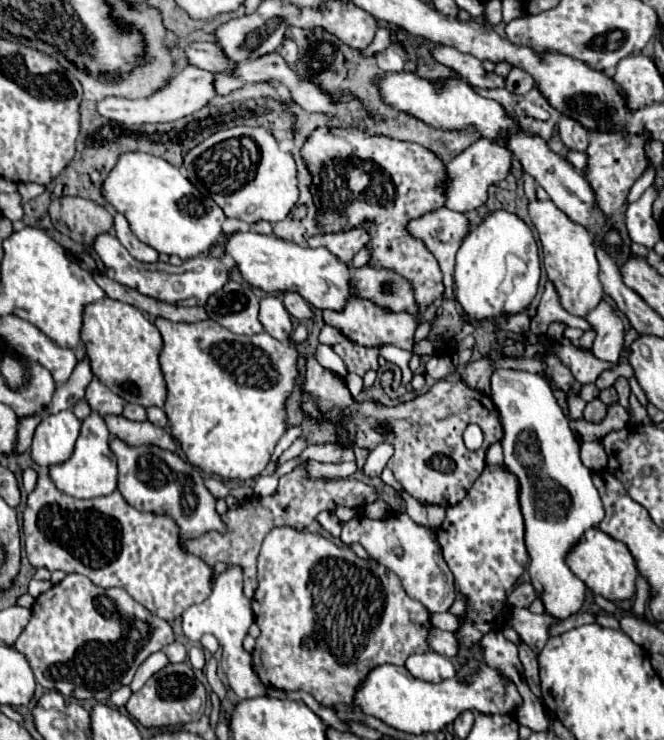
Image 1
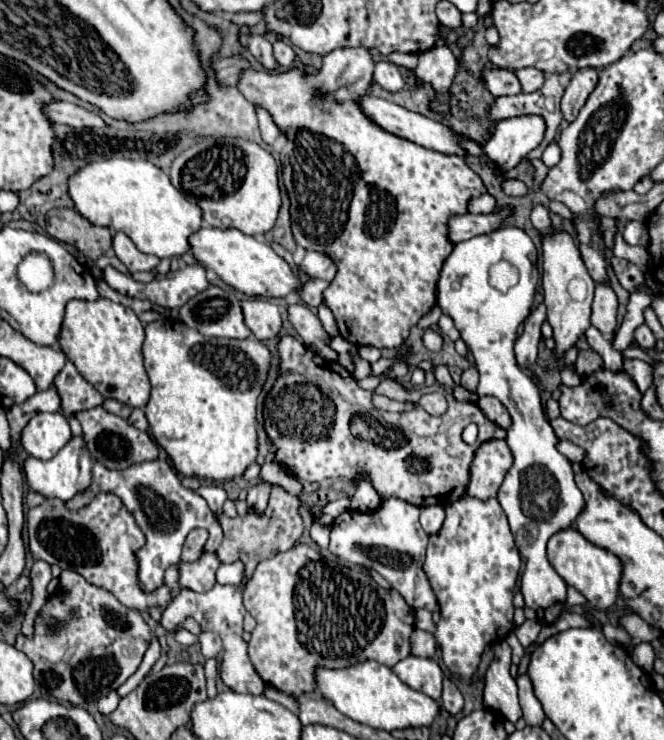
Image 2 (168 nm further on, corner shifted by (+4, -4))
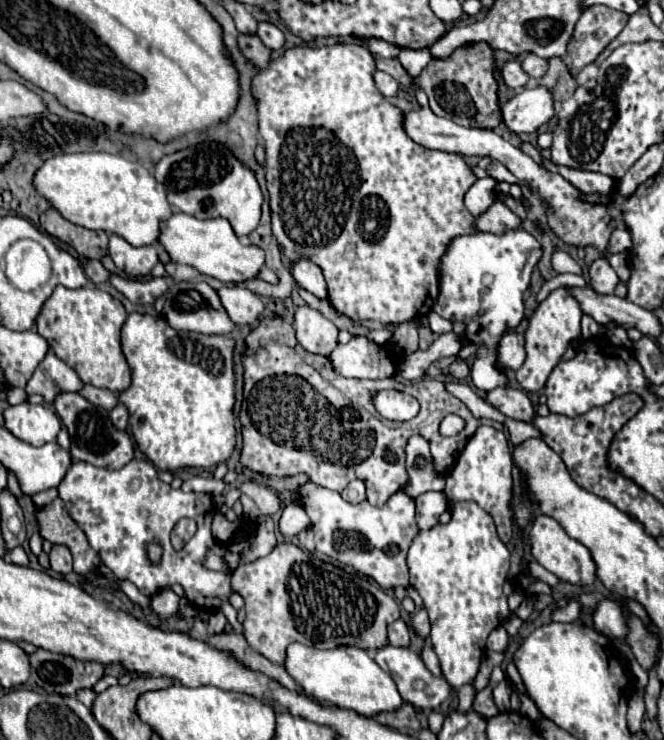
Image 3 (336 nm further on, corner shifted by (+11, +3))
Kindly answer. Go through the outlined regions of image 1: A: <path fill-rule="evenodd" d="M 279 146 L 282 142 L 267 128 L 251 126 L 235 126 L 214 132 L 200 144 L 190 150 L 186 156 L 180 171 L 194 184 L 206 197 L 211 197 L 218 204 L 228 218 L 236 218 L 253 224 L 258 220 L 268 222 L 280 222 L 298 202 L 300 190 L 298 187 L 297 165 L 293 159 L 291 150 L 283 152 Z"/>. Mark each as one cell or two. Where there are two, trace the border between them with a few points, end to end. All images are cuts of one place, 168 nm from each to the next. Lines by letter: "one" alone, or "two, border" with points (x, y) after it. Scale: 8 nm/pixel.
A: one

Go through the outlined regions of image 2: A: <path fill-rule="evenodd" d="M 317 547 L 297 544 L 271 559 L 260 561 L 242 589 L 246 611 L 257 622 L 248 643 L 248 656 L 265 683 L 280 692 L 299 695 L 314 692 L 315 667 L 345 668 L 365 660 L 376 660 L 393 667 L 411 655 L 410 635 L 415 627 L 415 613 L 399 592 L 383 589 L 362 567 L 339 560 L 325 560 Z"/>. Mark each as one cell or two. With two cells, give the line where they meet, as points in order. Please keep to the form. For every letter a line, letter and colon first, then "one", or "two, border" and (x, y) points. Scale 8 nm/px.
A: one

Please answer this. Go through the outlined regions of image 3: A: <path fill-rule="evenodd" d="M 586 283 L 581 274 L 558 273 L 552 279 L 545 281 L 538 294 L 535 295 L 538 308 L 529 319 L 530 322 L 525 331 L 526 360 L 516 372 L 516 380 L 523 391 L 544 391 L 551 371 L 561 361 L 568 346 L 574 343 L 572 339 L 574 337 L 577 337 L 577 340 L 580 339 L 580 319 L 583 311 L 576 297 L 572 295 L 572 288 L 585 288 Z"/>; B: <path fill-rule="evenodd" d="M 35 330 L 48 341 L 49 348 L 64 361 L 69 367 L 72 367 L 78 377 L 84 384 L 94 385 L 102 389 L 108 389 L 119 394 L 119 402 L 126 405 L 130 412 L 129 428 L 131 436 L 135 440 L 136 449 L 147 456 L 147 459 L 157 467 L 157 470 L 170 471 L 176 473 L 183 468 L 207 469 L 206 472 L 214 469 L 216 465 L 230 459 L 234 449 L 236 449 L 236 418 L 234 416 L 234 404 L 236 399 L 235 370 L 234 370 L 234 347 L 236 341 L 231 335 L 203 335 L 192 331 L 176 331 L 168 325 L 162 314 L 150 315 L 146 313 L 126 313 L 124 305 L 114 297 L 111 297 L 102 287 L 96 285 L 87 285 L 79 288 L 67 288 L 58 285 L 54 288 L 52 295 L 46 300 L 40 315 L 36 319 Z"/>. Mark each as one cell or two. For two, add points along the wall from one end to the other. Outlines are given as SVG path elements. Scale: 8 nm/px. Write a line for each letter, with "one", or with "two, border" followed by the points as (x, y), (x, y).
A: two, border (571, 288), (567, 285), (554, 288), (538, 304)
B: two, border (129, 314), (121, 326), (120, 343), (121, 351), (131, 371), (131, 382), (119, 394)

